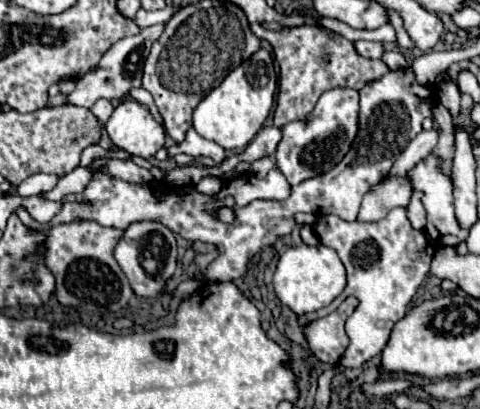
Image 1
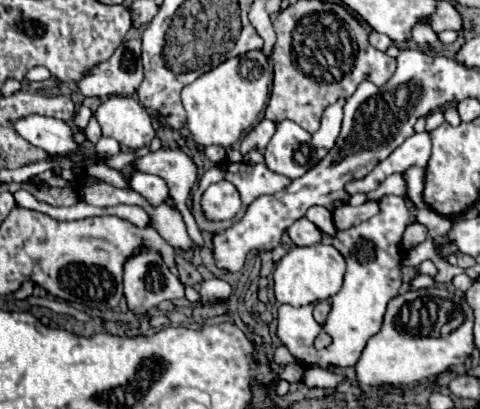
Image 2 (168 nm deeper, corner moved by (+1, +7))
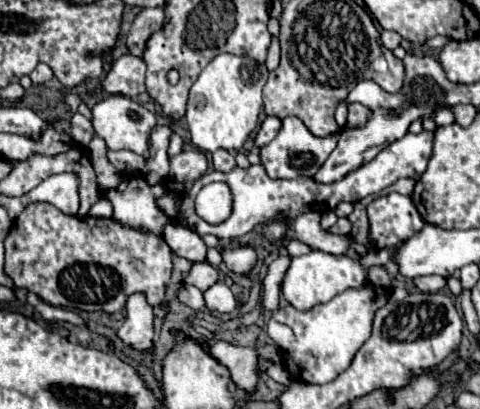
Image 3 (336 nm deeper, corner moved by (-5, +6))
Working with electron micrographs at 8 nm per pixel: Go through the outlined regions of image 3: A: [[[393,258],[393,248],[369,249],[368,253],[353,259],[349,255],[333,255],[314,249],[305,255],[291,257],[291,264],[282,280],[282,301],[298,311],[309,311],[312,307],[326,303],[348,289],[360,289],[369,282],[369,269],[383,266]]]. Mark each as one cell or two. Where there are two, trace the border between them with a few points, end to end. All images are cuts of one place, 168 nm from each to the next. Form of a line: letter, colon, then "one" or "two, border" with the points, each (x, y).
A: one

